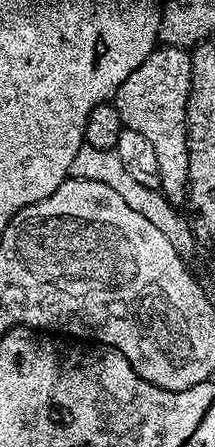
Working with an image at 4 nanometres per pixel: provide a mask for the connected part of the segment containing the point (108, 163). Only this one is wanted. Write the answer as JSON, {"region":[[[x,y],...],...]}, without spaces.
{"region":[[[82,147],[78,150],[78,154],[74,154],[74,162],[70,162],[68,175],[74,180],[102,182],[102,186],[110,186],[110,190],[117,192],[122,197],[122,202],[126,202],[126,206],[130,206],[130,210],[135,210],[137,214],[142,214],[142,218],[154,222],[154,226],[158,226],[158,230],[162,230],[162,234],[166,234],[166,238],[170,238],[174,250],[185,262],[192,262],[192,259],[195,258],[196,236],[192,233],[191,226],[180,217],[180,210],[164,197],[163,192],[134,182],[133,176],[126,171],[126,166],[123,164],[122,158],[118,158],[116,151]]]}

